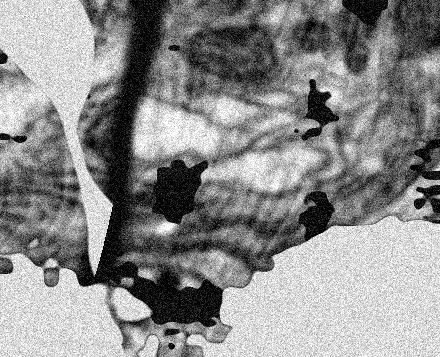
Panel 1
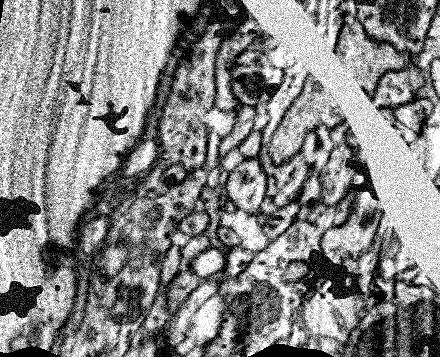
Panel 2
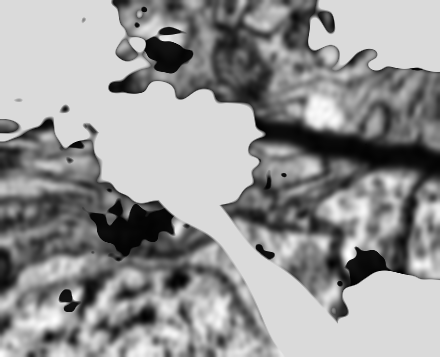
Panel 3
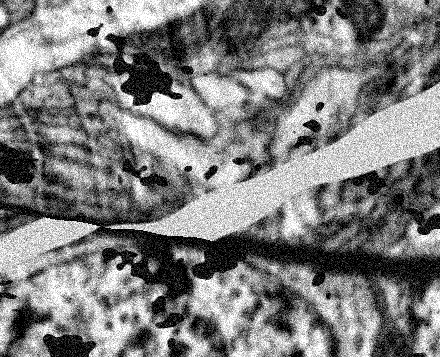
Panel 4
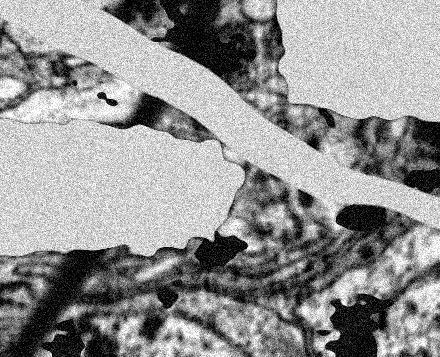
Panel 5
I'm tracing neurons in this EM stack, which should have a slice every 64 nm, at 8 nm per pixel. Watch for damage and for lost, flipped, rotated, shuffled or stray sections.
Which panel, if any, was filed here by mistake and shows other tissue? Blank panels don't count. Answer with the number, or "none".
2

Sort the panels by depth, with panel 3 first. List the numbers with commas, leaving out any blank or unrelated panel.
3, 1, 5, 4

